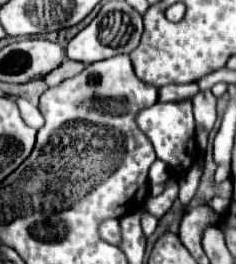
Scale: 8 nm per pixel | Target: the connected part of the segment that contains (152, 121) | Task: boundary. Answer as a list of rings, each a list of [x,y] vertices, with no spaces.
[[[181,100],[181,102],[157,102],[155,106],[151,108],[145,108],[139,112],[137,116],[137,124],[139,128],[149,136],[155,152],[157,152],[157,158],[167,162],[173,172],[175,172],[175,178],[185,172],[193,162],[195,162],[195,156],[197,156],[197,144],[195,144],[195,119],[193,110],[191,110],[191,102],[189,100]]]

